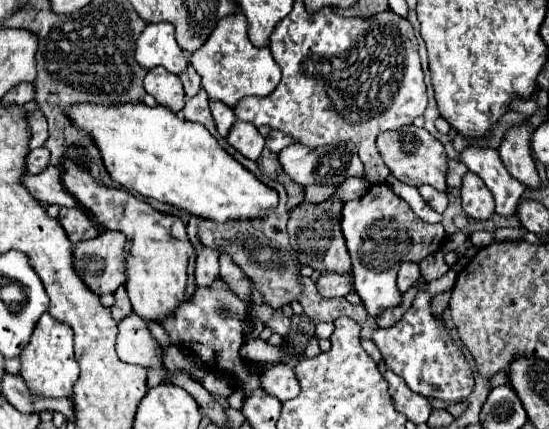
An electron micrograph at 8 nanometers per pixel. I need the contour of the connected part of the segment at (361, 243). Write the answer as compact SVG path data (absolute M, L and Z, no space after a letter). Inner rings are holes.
M373 184L365 196L353 202L343 202L341 230L351 254L353 288L371 316L401 304L397 288L397 270L403 262L421 262L429 254L441 250L445 230L441 224L427 224L415 216L411 206L393 194L387 184Z

